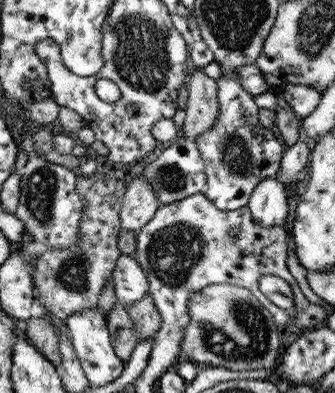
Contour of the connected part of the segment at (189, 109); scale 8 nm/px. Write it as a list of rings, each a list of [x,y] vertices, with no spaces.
[[[193,68],[186,88],[189,95],[182,128],[184,136],[192,140],[211,130],[220,113],[218,84],[214,78],[209,78],[202,70],[203,68]]]

